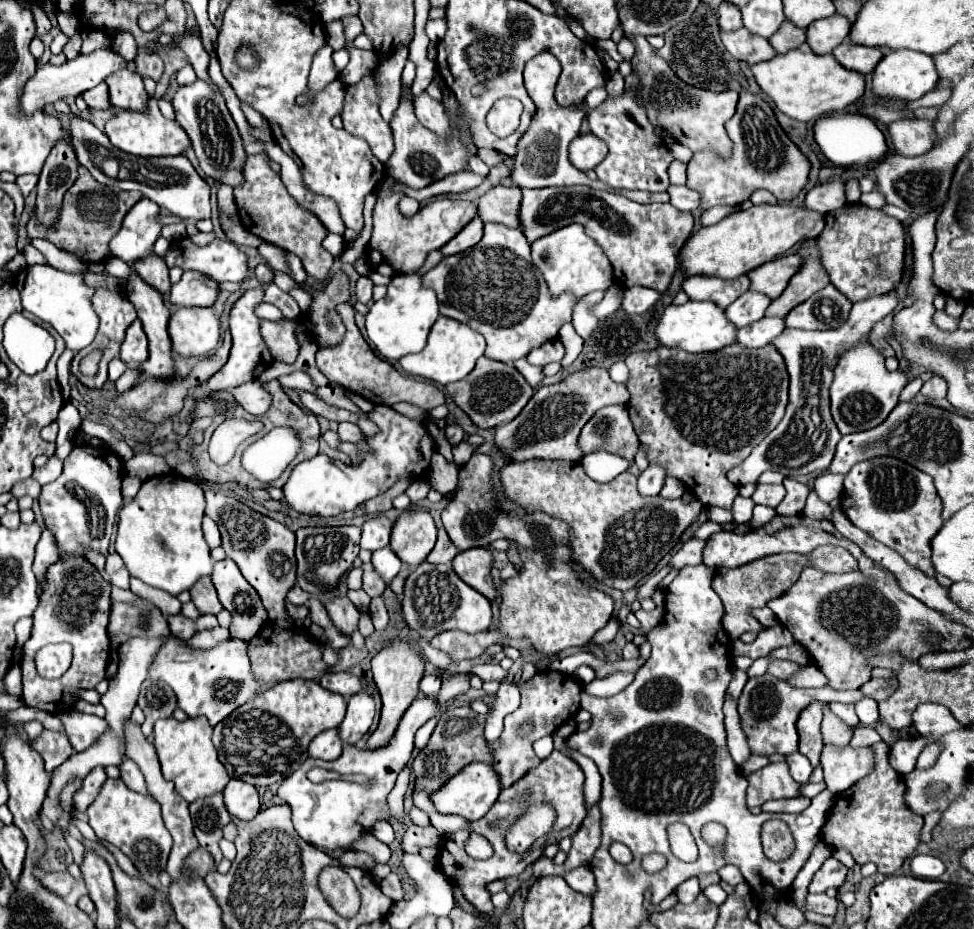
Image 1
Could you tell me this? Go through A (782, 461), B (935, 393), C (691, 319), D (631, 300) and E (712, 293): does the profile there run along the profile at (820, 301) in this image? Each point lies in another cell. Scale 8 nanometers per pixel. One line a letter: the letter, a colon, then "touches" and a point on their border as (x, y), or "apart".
A: touches (825, 329)
B: apart
C: apart
D: apart
E: apart

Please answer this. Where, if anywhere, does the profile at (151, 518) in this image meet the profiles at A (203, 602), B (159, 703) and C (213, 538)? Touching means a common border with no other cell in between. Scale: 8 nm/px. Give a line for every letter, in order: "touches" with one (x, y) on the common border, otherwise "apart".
A: touches (198, 580)
B: apart
C: touches (203, 533)

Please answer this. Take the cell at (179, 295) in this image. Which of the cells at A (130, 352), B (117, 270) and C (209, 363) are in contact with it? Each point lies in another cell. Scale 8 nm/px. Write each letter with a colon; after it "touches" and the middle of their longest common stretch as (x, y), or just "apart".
A: apart
B: apart
C: apart

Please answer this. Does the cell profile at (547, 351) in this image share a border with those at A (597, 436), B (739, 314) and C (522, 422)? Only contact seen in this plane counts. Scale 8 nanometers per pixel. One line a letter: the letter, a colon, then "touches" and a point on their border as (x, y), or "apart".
A: apart
B: apart
C: apart

